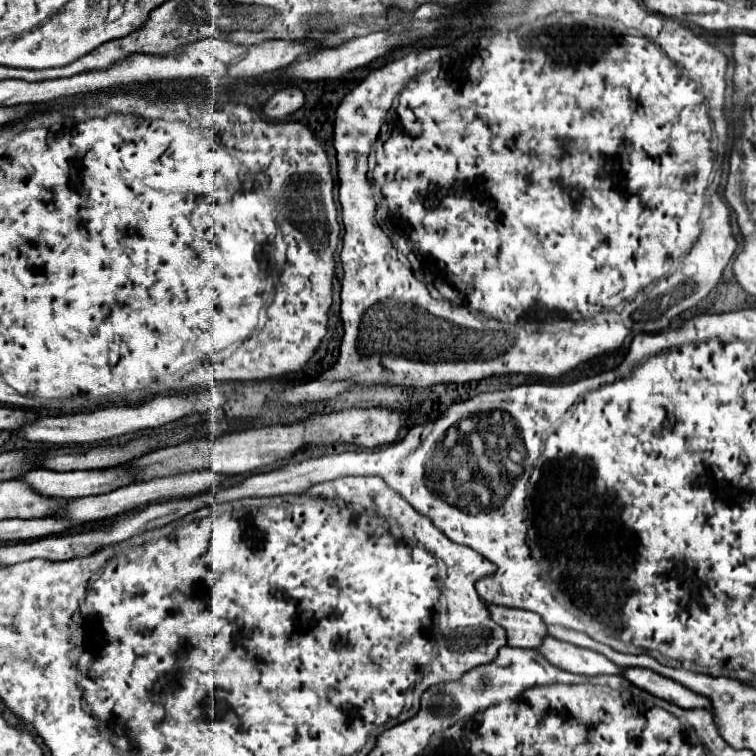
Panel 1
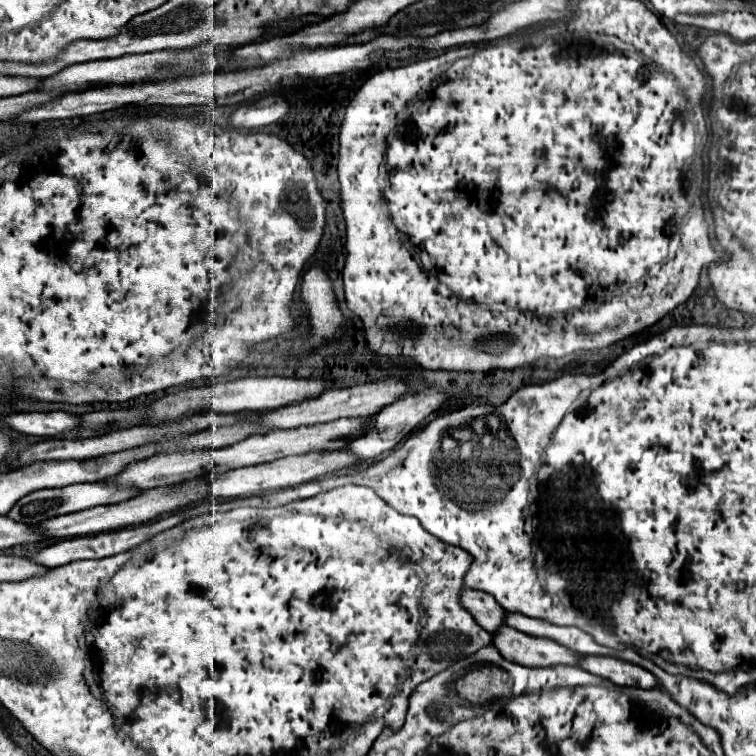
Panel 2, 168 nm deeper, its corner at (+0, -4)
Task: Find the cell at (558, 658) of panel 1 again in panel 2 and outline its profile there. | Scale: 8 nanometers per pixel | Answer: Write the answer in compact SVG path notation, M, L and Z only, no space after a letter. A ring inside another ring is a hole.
M508 625L498 627L492 633L492 645L508 661L526 665L526 667L550 667L550 665L576 665L578 653L560 647L556 641L530 637Z

